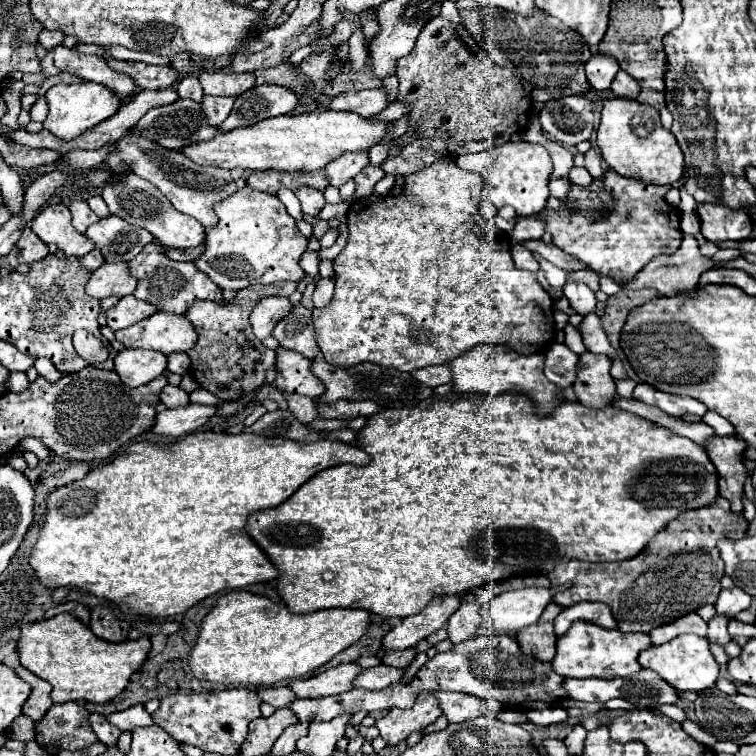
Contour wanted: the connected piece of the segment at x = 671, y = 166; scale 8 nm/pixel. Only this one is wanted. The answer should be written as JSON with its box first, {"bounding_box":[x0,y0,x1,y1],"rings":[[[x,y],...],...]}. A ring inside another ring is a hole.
{"bounding_box":[597,99,683,185],"rings":[[[607,99],[597,129],[597,147],[603,161],[623,177],[631,177],[653,185],[671,185],[683,175],[683,153],[673,137],[659,121],[659,111],[629,99]]]}

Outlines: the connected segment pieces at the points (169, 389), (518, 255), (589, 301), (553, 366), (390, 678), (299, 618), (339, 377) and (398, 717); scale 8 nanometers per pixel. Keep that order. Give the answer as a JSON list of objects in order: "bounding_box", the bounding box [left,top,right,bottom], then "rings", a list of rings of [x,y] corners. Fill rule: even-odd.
[{"bounding_box":[161,385,189,409],"rings":[[[167,385],[167,387],[163,387],[163,391],[161,391],[161,401],[163,401],[169,409],[175,409],[175,407],[189,405],[189,395],[187,395],[181,387]]]},{"bounding_box":[511,245,539,271],"rings":[[[511,245],[511,255],[513,255],[513,261],[515,265],[519,265],[519,269],[525,269],[525,271],[539,271],[539,265],[533,257],[531,251],[527,251],[523,245]]]},{"bounding_box":[563,281,597,317],"rings":[[[567,281],[563,287],[563,293],[569,299],[569,303],[571,303],[571,307],[575,309],[577,315],[585,317],[589,313],[595,313],[597,299],[595,299],[595,293],[587,285]]]},{"bounding_box":[545,343,579,387],"rings":[[[551,343],[545,351],[545,375],[557,387],[567,387],[575,381],[579,355],[575,355],[565,343]]]},{"bounding_box":[355,665,403,691],"rings":[[[375,665],[375,667],[369,667],[369,669],[363,669],[359,673],[359,677],[355,677],[355,685],[357,689],[373,689],[373,691],[379,691],[379,689],[385,689],[387,685],[393,685],[397,683],[399,679],[403,677],[403,671],[401,669],[395,669],[395,667],[389,667],[389,665]]]},{"bounding_box":[189,591,371,687],"rings":[[[231,591],[217,599],[213,611],[203,619],[201,635],[193,647],[189,665],[193,675],[205,681],[223,683],[223,685],[265,685],[273,687],[285,679],[299,679],[305,673],[315,671],[317,667],[325,665],[331,657],[359,641],[371,623],[371,613],[363,609],[323,609],[307,615],[291,613],[283,603],[273,603],[269,597],[255,595],[249,591]]]},{"bounding_box":[311,357,433,409],"rings":[[[317,357],[311,365],[311,371],[325,385],[325,393],[317,399],[323,405],[331,405],[339,399],[349,399],[349,401],[371,399],[377,405],[381,405],[383,409],[385,407],[413,407],[413,405],[417,405],[423,399],[433,395],[433,389],[429,389],[427,385],[413,379],[411,373],[387,369],[387,367],[381,367],[381,365],[375,365],[375,363],[359,363],[359,365],[353,365],[349,369],[343,369],[343,367],[331,365],[325,359]]]},{"bounding_box":[375,691,441,745],"rings":[[[423,691],[419,693],[411,709],[389,709],[385,717],[377,719],[375,727],[379,729],[387,745],[397,745],[399,741],[405,741],[411,733],[421,731],[427,725],[435,723],[439,715],[441,715],[441,709],[437,701],[431,697],[431,693]]]}]

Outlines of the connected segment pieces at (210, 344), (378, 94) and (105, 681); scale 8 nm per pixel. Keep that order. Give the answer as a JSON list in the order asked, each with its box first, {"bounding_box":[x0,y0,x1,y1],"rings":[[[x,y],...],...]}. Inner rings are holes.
[{"bounding_box":[185,281,295,401],"rings":[[[277,281],[271,285],[251,285],[247,289],[241,289],[237,297],[229,305],[219,305],[213,301],[195,301],[191,309],[187,309],[185,317],[193,323],[199,339],[197,345],[187,351],[191,359],[189,373],[193,379],[213,395],[225,401],[237,401],[243,395],[253,393],[265,383],[267,371],[275,363],[275,351],[267,349],[261,345],[257,337],[253,337],[253,329],[249,325],[249,315],[253,307],[259,303],[263,297],[279,295],[279,297],[289,297],[295,291],[293,281]],[[239,333],[239,341],[237,341]]]},{"bounding_box":[331,89,387,117],"rings":[[[365,89],[357,93],[341,93],[333,97],[331,105],[333,111],[355,111],[363,117],[375,117],[387,107],[387,93],[385,89]]]},{"bounding_box":[19,613,151,703],"rings":[[[69,613],[55,615],[51,619],[43,619],[31,625],[25,625],[21,629],[19,637],[19,661],[25,665],[31,673],[37,677],[49,681],[53,685],[53,701],[55,703],[65,703],[65,701],[93,701],[93,703],[107,703],[115,699],[129,683],[131,675],[139,671],[143,661],[147,659],[151,649],[149,637],[141,637],[135,641],[123,641],[123,643],[107,643],[91,633],[91,629],[81,623],[77,617]]]}]

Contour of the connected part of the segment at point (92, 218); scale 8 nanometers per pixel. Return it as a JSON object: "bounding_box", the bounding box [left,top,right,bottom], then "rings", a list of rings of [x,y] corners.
{"bounding_box":[69,199,99,233],"rings":[[[83,199],[73,201],[73,203],[69,205],[69,209],[71,209],[71,215],[73,215],[73,227],[75,227],[79,233],[85,233],[85,229],[87,229],[91,223],[99,221],[99,217],[89,209],[87,201],[83,201]]]}

